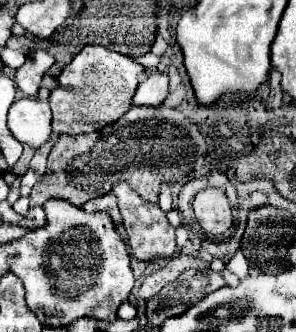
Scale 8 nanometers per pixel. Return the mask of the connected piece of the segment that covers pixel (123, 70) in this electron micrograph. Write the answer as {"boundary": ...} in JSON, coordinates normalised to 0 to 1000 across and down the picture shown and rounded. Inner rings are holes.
{"boundary":[[[291,136],[243,184],[223,196],[196,232],[196,262],[169,274],[166,316],[176,322],[176,413],[135,443],[108,485],[101,509],[74,527],[68,551],[68,587],[101,587],[115,551],[149,527],[155,515],[155,479],[182,437],[189,407],[230,401],[230,407],[270,407],[270,401],[311,401],[318,389],[345,389],[392,358],[405,358],[432,328],[446,286],[466,262],[466,226],[480,220],[480,196],[466,196],[453,178],[405,166],[378,148],[338,142],[338,136]]]}

